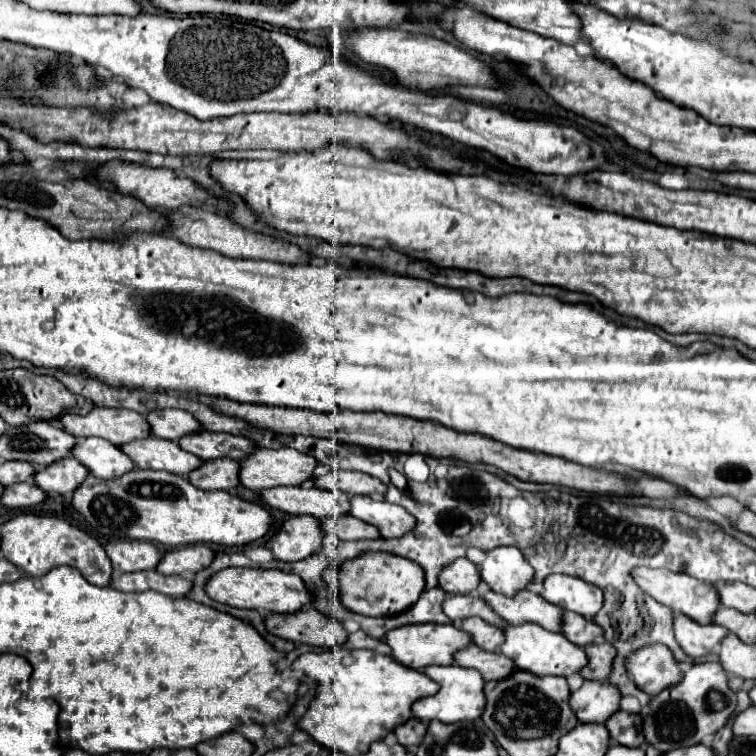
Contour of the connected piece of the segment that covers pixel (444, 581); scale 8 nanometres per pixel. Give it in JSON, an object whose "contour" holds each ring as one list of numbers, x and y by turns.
{"contour":[[457,558,439,572,439,588,449,594,469,594,477,588,479,582,481,578,477,566,467,558]]}

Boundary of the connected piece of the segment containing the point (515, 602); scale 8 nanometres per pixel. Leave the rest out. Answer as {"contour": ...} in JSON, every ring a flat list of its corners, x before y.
{"contour":[[487,592,481,596,493,612,497,612,509,624,533,622,549,630,561,630,561,608,549,604,545,598,533,592,517,592,515,596,505,596,497,592]]}

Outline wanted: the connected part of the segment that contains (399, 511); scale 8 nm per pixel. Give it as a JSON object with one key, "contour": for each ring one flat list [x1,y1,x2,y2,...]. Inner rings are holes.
{"contour":[[353,496,351,498,351,514,361,518,367,524,373,524,381,538,399,538,413,530,413,516,397,504,389,504,385,500,373,500,369,496]]}

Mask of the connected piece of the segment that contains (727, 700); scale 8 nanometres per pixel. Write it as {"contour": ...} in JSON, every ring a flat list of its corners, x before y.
{"contour":[[717,662,693,664,687,672,683,672,681,680,657,696,653,696,647,704,647,712,641,714,643,718,643,736,649,746,659,750,661,754,681,748,701,744,703,740,711,738,719,728,725,726,727,718,733,714,737,698,733,690,727,686,725,670]]}

